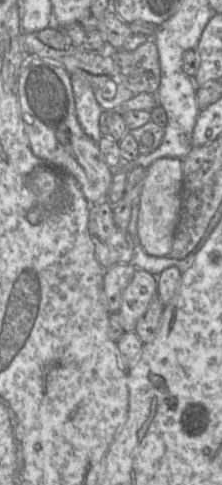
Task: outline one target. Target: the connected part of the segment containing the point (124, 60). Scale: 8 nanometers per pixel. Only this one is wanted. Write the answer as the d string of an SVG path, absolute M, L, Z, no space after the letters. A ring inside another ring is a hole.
M153 39L132 51L111 50L111 56L135 94L156 94L160 84L160 65Z

